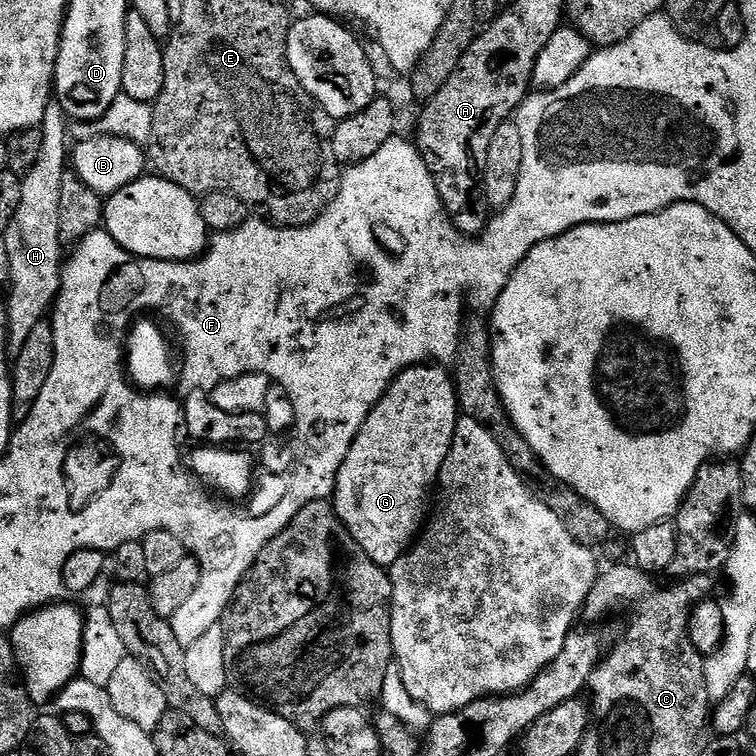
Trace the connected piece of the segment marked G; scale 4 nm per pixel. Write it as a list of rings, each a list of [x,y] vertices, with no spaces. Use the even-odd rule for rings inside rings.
[[[432,362],[416,364],[396,375],[354,438],[336,475],[334,503],[338,518],[346,530],[350,530],[354,542],[358,542],[358,546],[362,546],[362,550],[366,550],[366,554],[370,554],[378,566],[391,569],[392,564],[398,562],[398,558],[402,558],[419,537],[426,520],[424,503],[428,500],[428,491],[431,488],[433,491],[440,479],[440,471],[454,438],[457,419],[456,385],[449,369]]]

